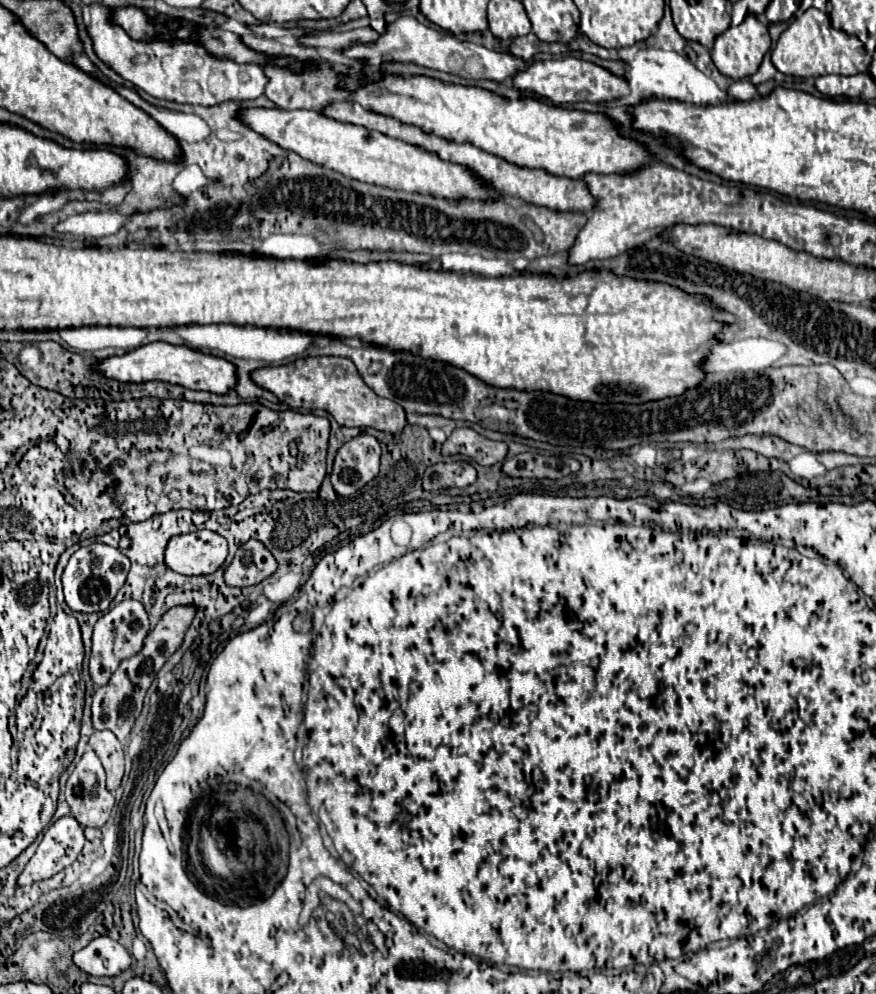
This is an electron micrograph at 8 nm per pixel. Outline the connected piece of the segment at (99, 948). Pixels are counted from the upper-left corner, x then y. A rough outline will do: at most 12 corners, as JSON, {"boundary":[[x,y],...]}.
{"boundary":[[98,936],[74,954],[90,976],[116,976],[130,954],[110,936]]}

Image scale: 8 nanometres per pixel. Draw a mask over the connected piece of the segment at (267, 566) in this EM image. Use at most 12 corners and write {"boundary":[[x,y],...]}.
{"boundary":[[250,539],[224,571],[226,586],[254,586],[276,560]]}

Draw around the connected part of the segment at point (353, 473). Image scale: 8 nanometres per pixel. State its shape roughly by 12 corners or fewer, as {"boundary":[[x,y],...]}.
{"boundary":[[370,434],[346,442],[334,460],[332,486],[352,496],[380,466]]}

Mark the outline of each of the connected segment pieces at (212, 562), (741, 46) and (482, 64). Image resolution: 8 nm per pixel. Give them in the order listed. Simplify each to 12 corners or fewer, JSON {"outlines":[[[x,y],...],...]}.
{"outlines":[[[212,530],[172,536],[164,564],[184,576],[212,574],[228,556]],[[756,16],[716,38],[712,60],[724,76],[756,74],[770,46]],[[410,16],[344,56],[414,62],[466,80],[504,80],[526,60]]]}

